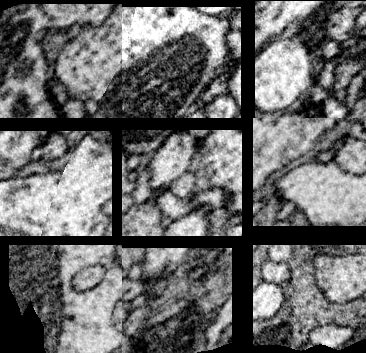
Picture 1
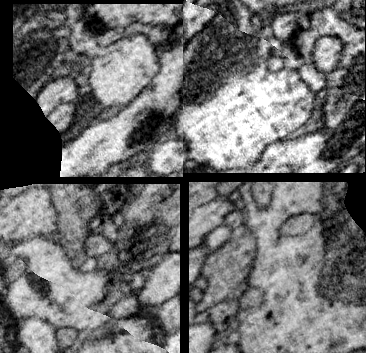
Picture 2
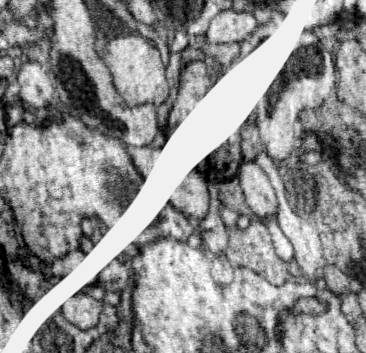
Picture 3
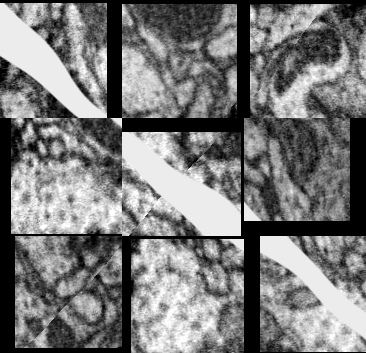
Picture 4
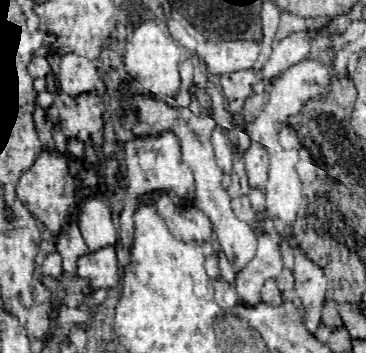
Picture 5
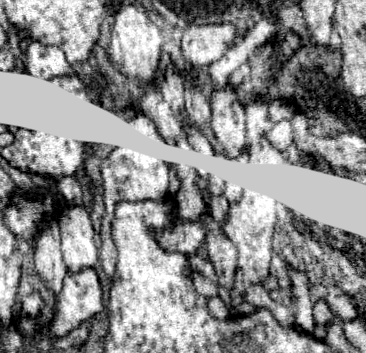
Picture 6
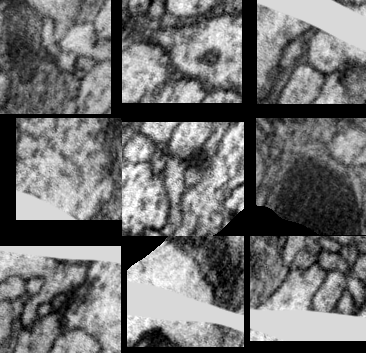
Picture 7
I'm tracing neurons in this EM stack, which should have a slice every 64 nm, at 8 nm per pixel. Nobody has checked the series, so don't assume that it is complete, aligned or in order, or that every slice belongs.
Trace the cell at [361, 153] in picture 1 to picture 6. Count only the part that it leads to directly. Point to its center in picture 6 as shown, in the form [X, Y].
[201, 45]

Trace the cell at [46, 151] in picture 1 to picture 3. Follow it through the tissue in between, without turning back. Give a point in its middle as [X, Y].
[113, 277]

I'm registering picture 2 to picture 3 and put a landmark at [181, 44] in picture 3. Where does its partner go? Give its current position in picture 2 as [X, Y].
[87, 34]

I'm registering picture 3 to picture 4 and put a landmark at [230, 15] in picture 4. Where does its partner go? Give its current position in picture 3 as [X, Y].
[219, 5]

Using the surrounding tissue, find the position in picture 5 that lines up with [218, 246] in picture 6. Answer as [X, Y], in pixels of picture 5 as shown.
[235, 242]

